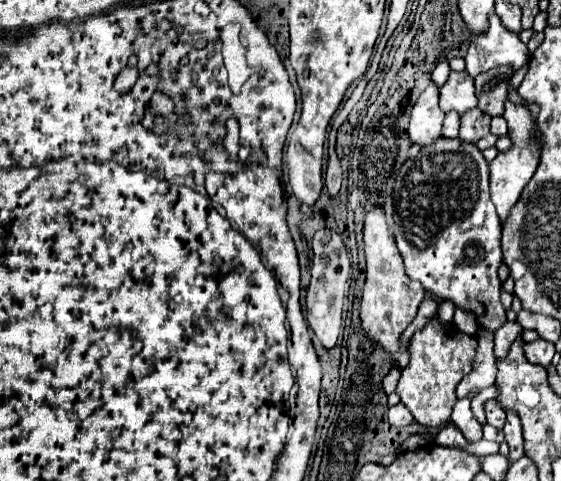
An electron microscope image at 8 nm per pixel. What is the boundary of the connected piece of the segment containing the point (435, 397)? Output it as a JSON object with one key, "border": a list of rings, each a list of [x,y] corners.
{"border":[[[432,318],[424,330],[416,332],[410,340],[410,364],[402,370],[396,394],[406,404],[414,420],[426,428],[442,428],[448,424],[452,406],[456,402],[456,386],[472,370],[472,360],[478,340],[474,336],[460,334],[454,324],[442,326],[438,318]]]}

